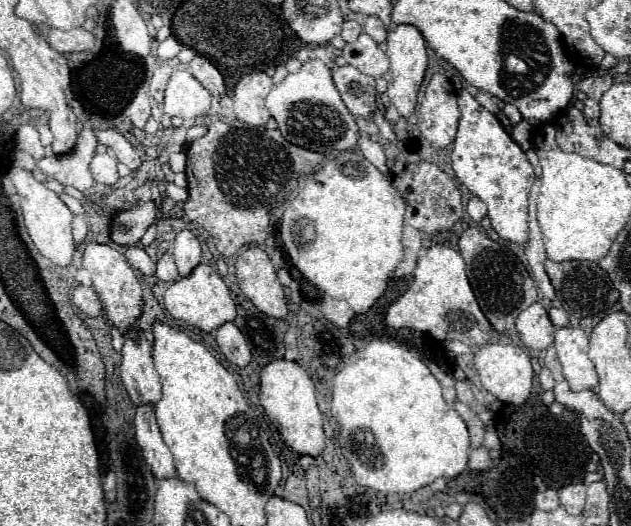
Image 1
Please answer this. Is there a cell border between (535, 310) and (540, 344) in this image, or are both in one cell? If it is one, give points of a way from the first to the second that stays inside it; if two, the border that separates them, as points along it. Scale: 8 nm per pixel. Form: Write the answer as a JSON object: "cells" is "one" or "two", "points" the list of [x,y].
{"cells":"one","points":[[528,328]]}

